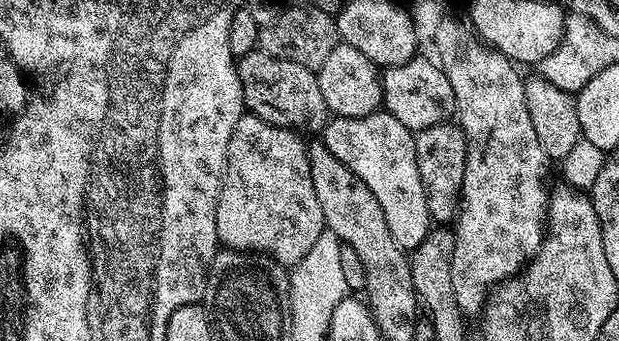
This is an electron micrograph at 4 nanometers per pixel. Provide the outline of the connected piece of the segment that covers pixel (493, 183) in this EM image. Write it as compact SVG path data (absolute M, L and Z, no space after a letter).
M442 22L434 30L434 42L438 45L436 61L442 71L448 76L448 84L452 84L452 92L456 96L457 125L462 127L466 137L466 159L464 160L464 184L462 185L462 201L453 223L452 231L454 236L454 251L452 252L452 292L456 296L456 304L462 310L463 315L481 315L487 309L488 299L492 291L501 286L503 282L513 278L515 274L522 273L526 269L531 258L538 255L542 246L542 239L546 237L546 214L550 210L551 187L546 186L546 165L548 159L544 148L540 148L540 140L536 140L536 128L532 128L532 116L528 116L528 100L526 99L526 84L523 75L518 75L519 67L503 56L500 51L493 50L485 42L479 40L465 25L458 22Z

